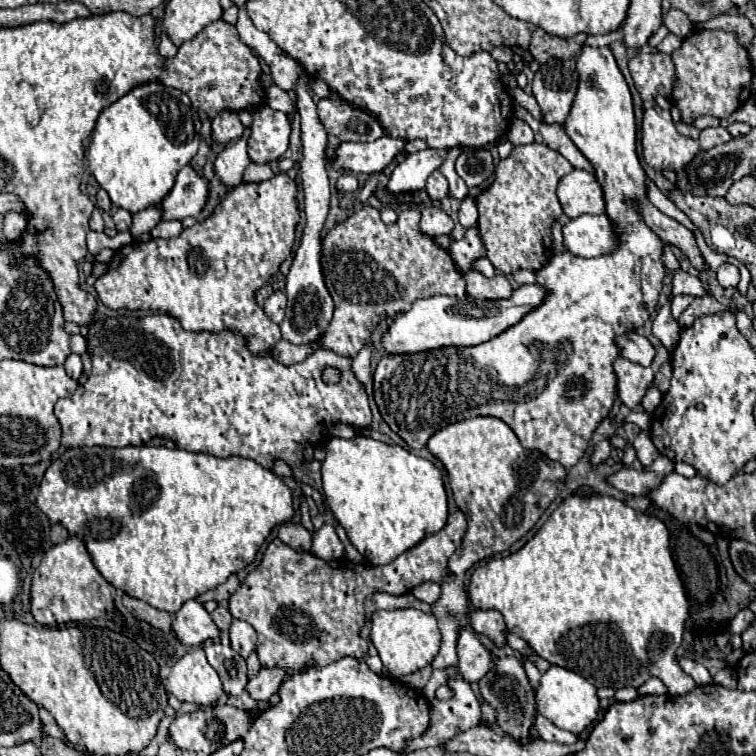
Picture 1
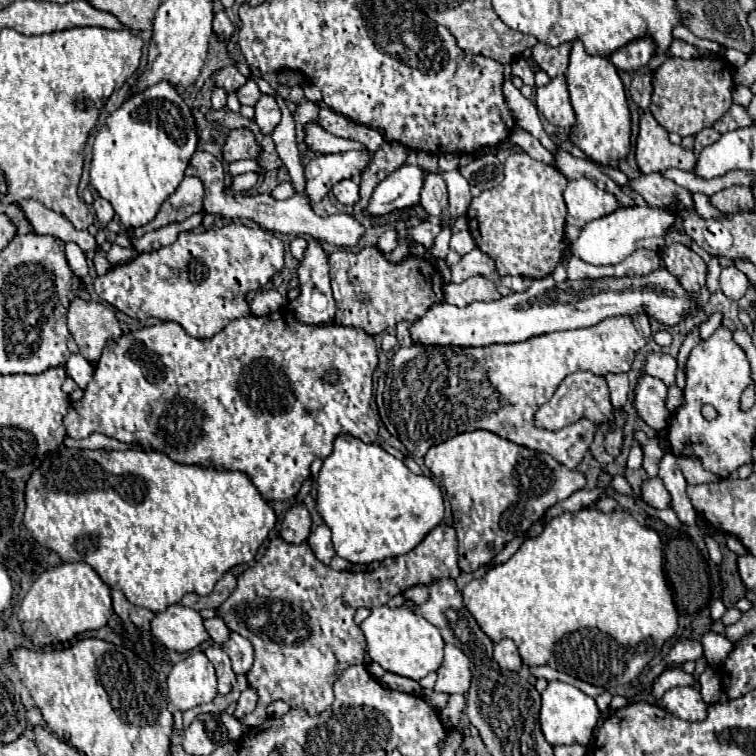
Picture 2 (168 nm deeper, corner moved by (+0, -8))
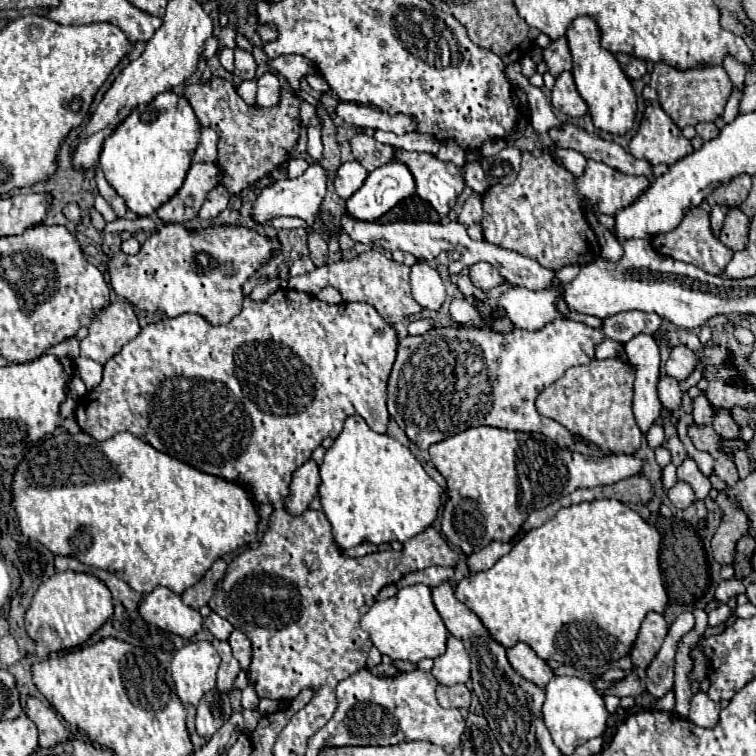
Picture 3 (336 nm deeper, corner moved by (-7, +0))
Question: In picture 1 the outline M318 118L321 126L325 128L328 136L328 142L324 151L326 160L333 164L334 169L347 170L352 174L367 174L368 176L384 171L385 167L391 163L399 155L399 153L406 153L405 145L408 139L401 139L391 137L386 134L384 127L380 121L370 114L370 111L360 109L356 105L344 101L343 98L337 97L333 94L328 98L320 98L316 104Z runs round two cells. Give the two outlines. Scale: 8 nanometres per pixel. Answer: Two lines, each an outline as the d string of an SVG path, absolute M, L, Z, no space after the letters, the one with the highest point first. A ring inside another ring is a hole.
M335 94L320 98L316 108L321 126L328 136L324 151L327 161L334 160L342 142L373 142L386 134L380 121L370 111L360 109Z
M388 134L373 142L342 142L334 160L329 162L334 169L370 176L384 171L399 153L406 153L407 142L408 139L395 138Z

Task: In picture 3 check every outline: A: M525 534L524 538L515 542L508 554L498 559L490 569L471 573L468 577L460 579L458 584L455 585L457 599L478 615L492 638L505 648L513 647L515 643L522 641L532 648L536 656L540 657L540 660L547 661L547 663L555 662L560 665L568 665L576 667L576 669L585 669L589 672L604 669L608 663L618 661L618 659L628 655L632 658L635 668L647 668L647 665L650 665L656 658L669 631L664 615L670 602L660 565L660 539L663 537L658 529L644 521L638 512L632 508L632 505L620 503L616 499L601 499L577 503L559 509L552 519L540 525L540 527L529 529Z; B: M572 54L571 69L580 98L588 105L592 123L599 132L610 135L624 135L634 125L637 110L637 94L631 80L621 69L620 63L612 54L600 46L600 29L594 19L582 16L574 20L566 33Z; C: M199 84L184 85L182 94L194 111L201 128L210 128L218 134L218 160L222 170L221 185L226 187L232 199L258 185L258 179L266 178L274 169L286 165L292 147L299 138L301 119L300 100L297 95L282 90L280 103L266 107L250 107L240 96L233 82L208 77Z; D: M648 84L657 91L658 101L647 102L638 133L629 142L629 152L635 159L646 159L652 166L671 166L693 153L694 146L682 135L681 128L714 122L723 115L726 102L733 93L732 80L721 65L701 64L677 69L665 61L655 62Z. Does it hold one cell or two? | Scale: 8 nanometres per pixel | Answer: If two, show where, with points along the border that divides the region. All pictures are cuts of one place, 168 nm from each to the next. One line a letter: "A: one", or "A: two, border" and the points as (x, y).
A: two, border (663, 616), (652, 611), (643, 620), (630, 655)
B: one
C: one
D: two, border (658, 101), (661, 108), (680, 128)

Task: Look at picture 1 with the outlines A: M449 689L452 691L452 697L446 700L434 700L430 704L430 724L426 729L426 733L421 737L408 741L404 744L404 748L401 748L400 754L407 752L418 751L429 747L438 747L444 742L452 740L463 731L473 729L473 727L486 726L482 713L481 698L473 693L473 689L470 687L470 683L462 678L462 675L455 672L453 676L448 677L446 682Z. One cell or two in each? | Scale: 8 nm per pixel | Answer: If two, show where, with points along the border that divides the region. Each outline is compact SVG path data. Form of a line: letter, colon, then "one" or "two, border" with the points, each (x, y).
A: one

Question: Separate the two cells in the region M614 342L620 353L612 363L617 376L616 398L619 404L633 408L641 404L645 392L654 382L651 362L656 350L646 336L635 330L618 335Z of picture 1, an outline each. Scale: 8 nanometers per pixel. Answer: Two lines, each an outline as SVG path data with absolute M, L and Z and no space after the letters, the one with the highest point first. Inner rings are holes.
M635 330L626 331L622 335L614 338L617 348L619 348L620 356L637 363L642 367L651 366L651 362L655 358L656 350L649 339L643 335L639 335Z
M617 357L612 363L613 372L617 376L616 398L619 404L633 408L641 404L645 392L654 382L654 371L642 367L623 357Z

